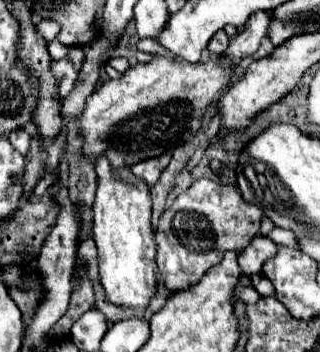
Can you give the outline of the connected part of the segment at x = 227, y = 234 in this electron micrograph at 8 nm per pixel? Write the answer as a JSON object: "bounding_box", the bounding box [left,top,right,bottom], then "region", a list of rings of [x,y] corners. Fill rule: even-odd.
{"bounding_box":[156,178,262,292],"region":[[[198,178],[186,192],[178,194],[160,216],[156,228],[158,242],[158,272],[170,292],[188,290],[216,266],[224,252],[242,250],[254,236],[260,234],[262,210],[246,202],[240,190],[232,184],[222,184],[210,178]]]}

